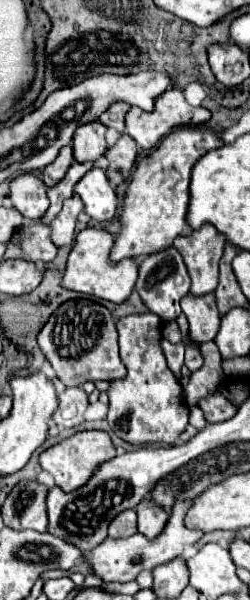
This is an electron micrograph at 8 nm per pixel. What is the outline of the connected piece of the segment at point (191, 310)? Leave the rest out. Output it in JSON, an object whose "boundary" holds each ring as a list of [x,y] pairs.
{"boundary":[[[192,293],[182,297],[182,313],[190,323],[190,339],[196,343],[212,341],[220,327],[220,315],[214,295],[196,297]]]}

